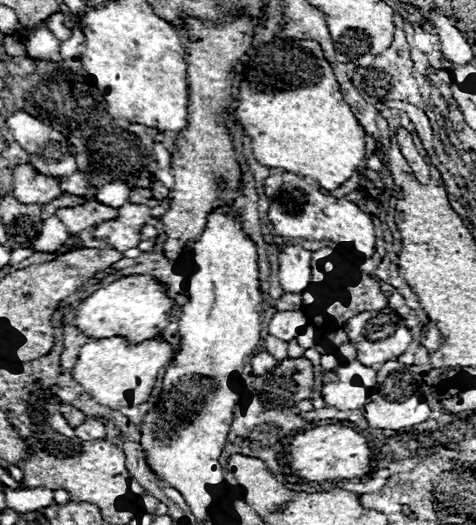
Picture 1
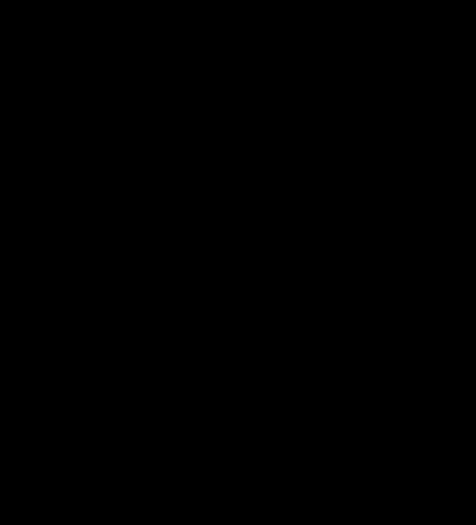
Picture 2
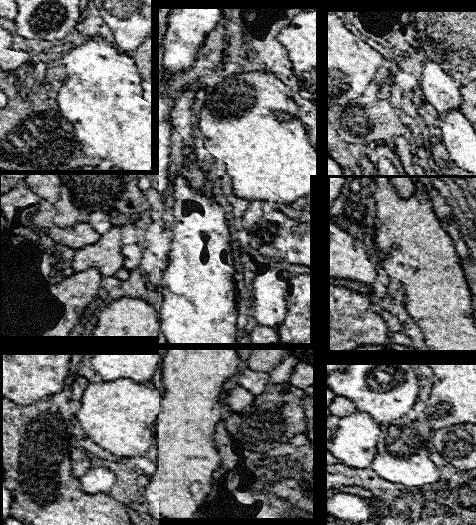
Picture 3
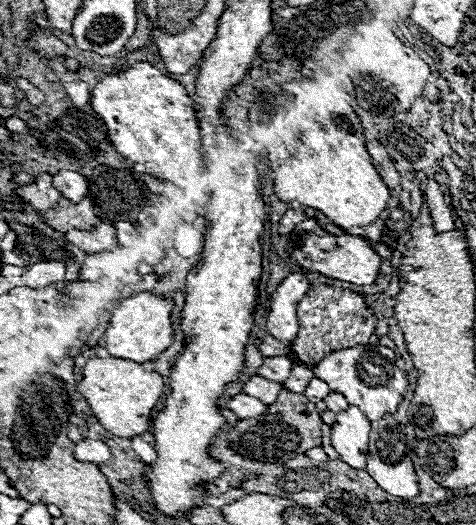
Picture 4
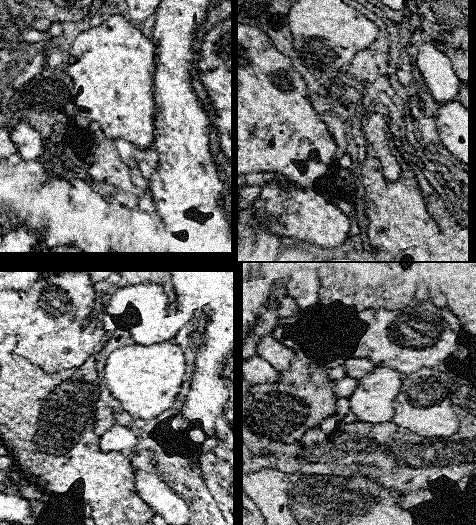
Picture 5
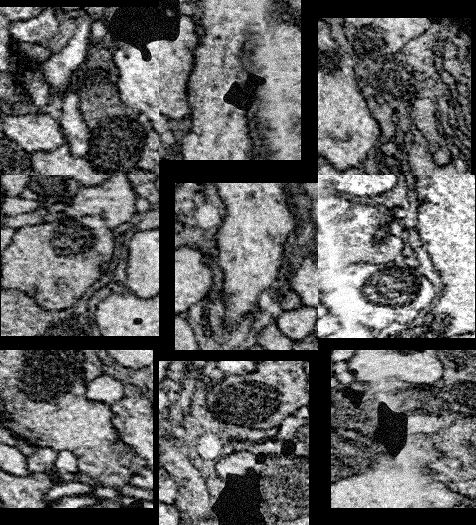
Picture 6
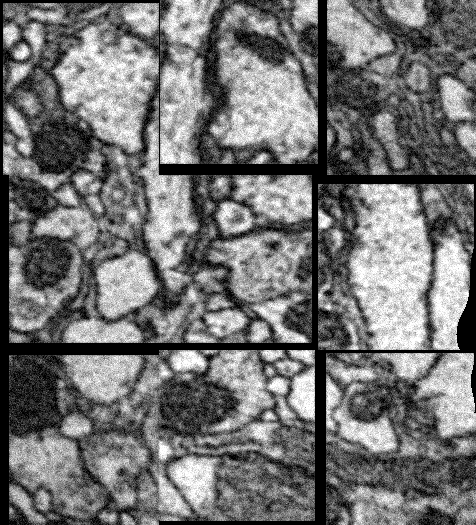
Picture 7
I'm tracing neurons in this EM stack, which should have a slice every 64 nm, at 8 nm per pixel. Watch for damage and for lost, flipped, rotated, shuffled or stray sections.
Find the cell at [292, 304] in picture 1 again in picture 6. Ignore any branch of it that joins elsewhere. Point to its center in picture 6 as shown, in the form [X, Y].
[289, 302]

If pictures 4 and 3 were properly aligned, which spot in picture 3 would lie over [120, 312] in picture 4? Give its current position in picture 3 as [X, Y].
[108, 317]

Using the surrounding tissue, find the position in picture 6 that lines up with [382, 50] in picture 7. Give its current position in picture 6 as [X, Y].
[421, 33]

